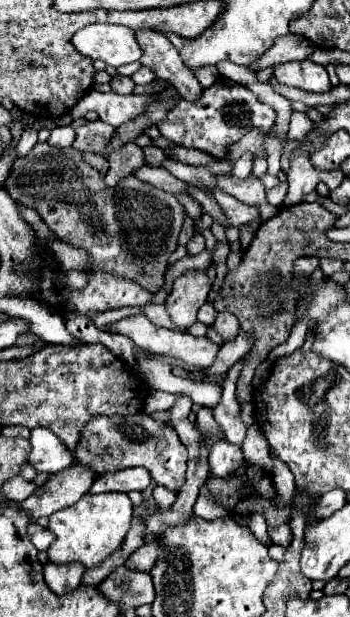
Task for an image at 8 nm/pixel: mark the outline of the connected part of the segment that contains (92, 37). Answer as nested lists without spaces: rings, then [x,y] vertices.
[[[95,23],[79,29],[71,41],[75,41],[79,53],[91,59],[101,59],[113,67],[139,61],[141,57],[141,47],[135,33],[121,25]]]

